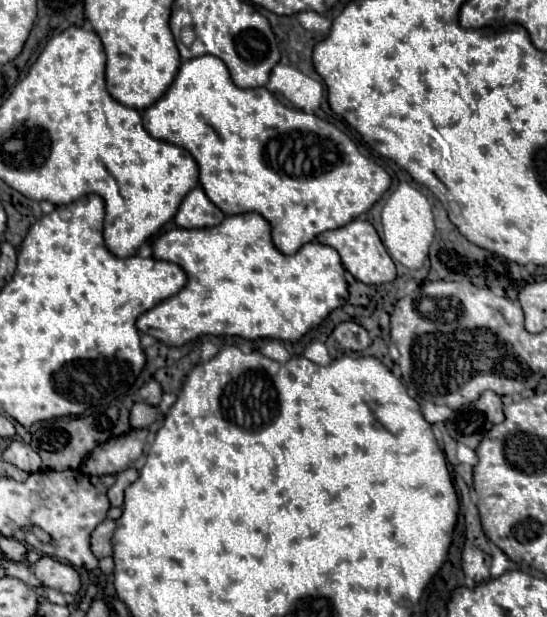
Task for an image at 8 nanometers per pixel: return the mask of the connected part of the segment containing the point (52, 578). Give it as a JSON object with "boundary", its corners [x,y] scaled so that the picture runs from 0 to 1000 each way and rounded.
{"boundary":[[[77,901],[62,917],[62,930],[84,953],[99,953],[113,963],[146,959],[146,934],[128,914],[113,914],[91,901]]]}

